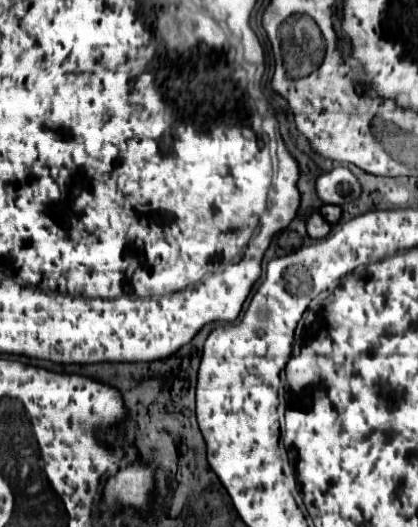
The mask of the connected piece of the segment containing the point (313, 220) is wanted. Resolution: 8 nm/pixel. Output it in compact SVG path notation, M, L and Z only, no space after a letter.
M313 213L309 217L309 221L307 221L307 233L309 233L311 239L321 239L329 231L331 231L331 225L329 225L329 221L321 213Z

